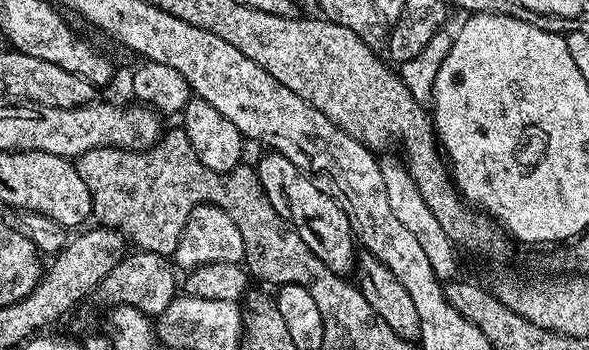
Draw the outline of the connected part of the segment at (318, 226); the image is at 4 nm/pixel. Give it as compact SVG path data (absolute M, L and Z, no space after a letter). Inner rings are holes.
M269 151L268 156L255 165L258 178L262 182L262 190L270 198L270 206L278 210L278 214L287 220L296 233L310 246L310 250L330 271L337 272L339 276L347 277L356 267L358 244L352 235L352 227L348 216L318 186L314 180L301 172L290 158L286 158L281 152Z

